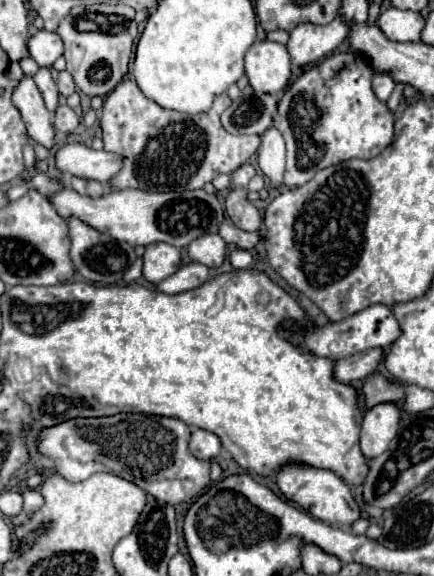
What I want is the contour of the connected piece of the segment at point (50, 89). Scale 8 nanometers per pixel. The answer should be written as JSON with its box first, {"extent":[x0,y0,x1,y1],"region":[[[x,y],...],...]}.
{"extent":[34,69,58,115],"region":[[[40,69],[36,75],[34,75],[34,81],[44,97],[44,103],[46,103],[46,109],[54,115],[56,107],[58,107],[58,89],[56,89],[56,83],[54,83],[54,77],[48,69]]]}

